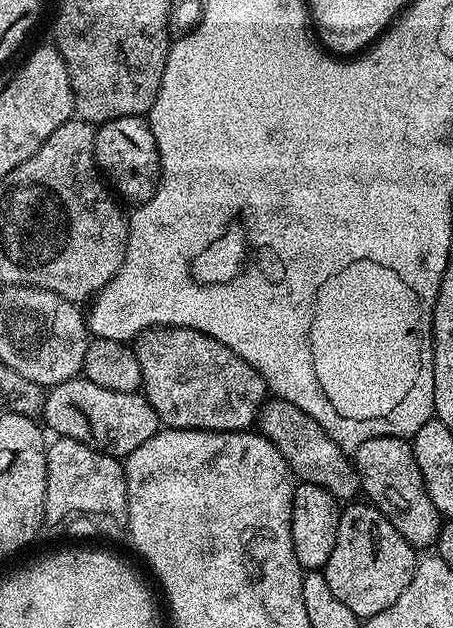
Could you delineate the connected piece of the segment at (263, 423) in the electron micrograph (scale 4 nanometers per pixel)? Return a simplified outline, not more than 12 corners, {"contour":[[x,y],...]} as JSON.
{"contour":[[266,398],[255,427],[300,482],[361,491],[352,458],[303,409]]}

